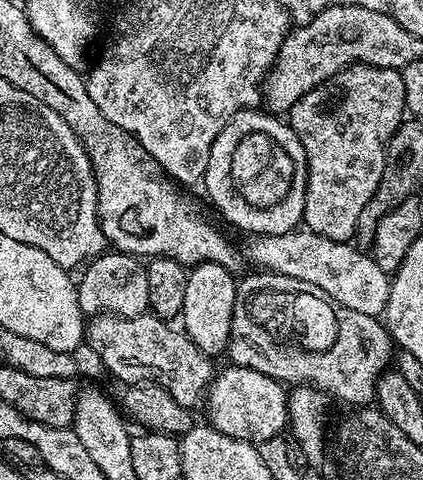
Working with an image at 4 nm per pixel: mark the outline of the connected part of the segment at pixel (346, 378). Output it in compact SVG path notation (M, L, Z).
M263 270L252 273L252 276L240 279L235 286L231 341L228 342L226 351L226 355L231 356L230 363L236 368L257 370L287 386L314 386L327 393L328 397L335 399L336 396L347 404L355 404L351 406L370 405L376 399L375 387L379 376L393 360L393 341L386 327L374 316L357 314L357 310L341 306L337 313L338 344L335 344L330 355L324 356L323 360L279 360L279 356L247 356L247 336L251 336L251 332L247 332L247 328L251 328L251 320L247 320L247 304L251 304L251 292L263 292L263 288L267 288L265 278L268 275Z

